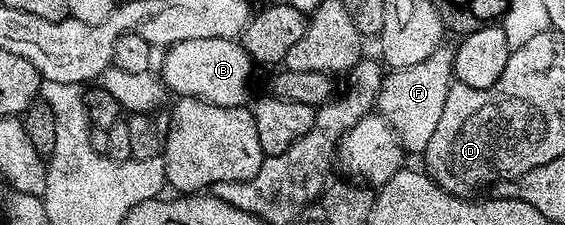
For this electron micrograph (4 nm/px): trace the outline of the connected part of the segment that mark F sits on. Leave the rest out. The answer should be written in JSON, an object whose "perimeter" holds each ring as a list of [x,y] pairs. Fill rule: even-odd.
{"perimeter":[[[437,49],[431,59],[414,67],[389,72],[380,82],[374,109],[384,116],[383,124],[394,134],[401,150],[423,154],[430,143],[430,135],[434,135],[438,127],[438,119],[442,119],[450,84],[450,66],[454,61],[453,54],[447,53],[446,49]]]}

